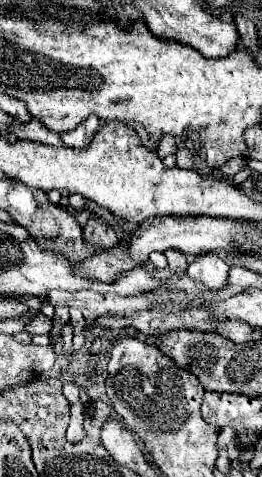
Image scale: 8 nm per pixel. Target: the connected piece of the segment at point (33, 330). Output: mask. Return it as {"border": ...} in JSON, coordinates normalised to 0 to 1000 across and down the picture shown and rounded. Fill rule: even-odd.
{"border":[[[141,660],[126,673],[111,673],[95,681],[95,694],[111,694],[118,702],[187,702],[187,694],[202,690],[202,669],[179,669],[172,660]]]}

